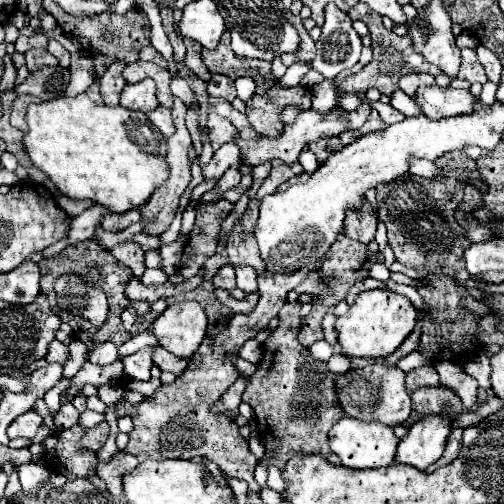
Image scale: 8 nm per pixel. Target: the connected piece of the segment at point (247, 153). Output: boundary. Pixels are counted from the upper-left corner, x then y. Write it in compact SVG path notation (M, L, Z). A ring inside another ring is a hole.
M336 108L326 116L322 118L318 112L314 110L306 110L302 112L300 116L296 116L296 120L292 124L288 124L284 128L284 132L278 136L278 138L256 138L256 140L242 140L242 138L236 138L236 142L240 144L240 162L244 162L246 166L256 166L260 164L260 160L282 160L282 162L296 162L298 160L298 154L302 152L302 148L314 140L320 140L320 138L332 138L332 136L338 136L346 130L346 126L342 124L342 120L338 118L336 114Z

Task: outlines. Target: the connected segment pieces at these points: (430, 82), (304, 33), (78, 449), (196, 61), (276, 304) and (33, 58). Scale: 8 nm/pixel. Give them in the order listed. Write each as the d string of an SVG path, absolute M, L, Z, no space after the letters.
M408 74L400 78L400 90L404 90L408 96L416 96L416 88L420 86L434 86L436 80L430 74Z
M290 17L288 21L296 28L298 36L300 36L300 48L296 52L290 54L282 54L282 62L286 66L302 60L302 62L312 62L312 58L316 56L316 48L314 48L314 40L310 38L308 30L304 28L301 17Z
M72 426L68 430L54 430L42 442L44 462L58 474L64 474L68 480L88 478L96 488L106 490L106 484L96 476L98 458L90 450L82 448L80 438L84 428Z
M184 40L184 44L186 44L186 58L184 58L184 64L196 74L196 76L200 76L202 80L210 80L210 72L208 72L208 68L202 64L202 58L200 58L200 54L198 54L198 50L200 50L200 44L196 44L194 40Z
M322 260L320 264L310 264L292 274L274 274L270 270L264 270L258 276L260 300L258 306L252 310L252 314L234 314L216 336L206 336L202 340L188 368L172 384L162 384L154 392L154 396L144 398L142 402L132 406L136 410L136 414L132 416L134 430L130 432L130 442L124 450L138 456L140 462L148 458L154 460L208 458L210 462L218 464L218 468L226 476L246 480L250 492L260 492L260 484L254 480L254 468L258 464L258 458L248 450L248 440L240 436L236 422L228 420L224 414L212 414L210 408L240 376L238 370L224 356L238 354L240 346L246 340L254 338L260 328L268 326L268 322L276 318L278 310L286 304L288 290L296 288L304 280L304 276L308 276L308 272L314 272L320 266Z
M28 50L24 56L26 56L26 66L28 66L30 72L34 72L40 66L46 66L46 64L48 66L56 66L58 64L58 60L48 50Z

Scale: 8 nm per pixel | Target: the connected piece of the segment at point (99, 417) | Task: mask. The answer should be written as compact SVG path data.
M87 409L81 414L78 424L86 429L89 429L98 425L104 420L105 414L97 413L95 411Z

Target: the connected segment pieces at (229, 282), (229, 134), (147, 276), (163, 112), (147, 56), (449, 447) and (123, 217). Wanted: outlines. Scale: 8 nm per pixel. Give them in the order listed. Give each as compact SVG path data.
M232 266L220 268L220 272L216 272L216 276L214 276L214 284L218 288L226 288L228 292L232 292L234 298L238 298L238 300L244 298L244 292L236 286L236 276L234 276L234 268Z
M210 112L208 114L208 122L206 122L208 130L210 130L210 142L212 142L212 148L220 148L222 144L226 144L228 140L234 140L236 138L236 128L230 120L224 120L224 116L220 114L214 114Z
M147 268L140 280L146 286L159 286L164 284L168 280L168 277L161 269Z
M158 106L156 110L148 112L148 120L162 132L164 138L170 138L174 134L174 122L170 116L170 110L164 106Z
M146 46L142 52L140 52L140 60L146 60L146 62L154 62L154 64L158 64L158 66L168 66L168 62L166 62L166 58L154 48L154 46Z
M456 428L456 430L452 430L452 434L450 434L448 440L446 440L446 450L444 450L444 454L430 466L430 470L436 470L436 468L440 468L440 466L450 464L450 462L458 456L460 444L462 444L462 428Z
M132 210L132 212L124 212L124 214L110 214L110 216L106 216L106 220L102 222L102 226L106 230L116 232L116 230L124 230L126 226L130 226L132 222L138 222L138 220L142 220L140 212Z

